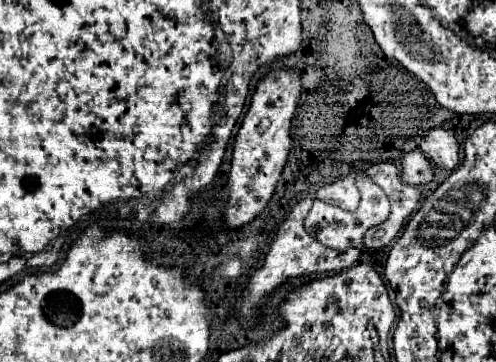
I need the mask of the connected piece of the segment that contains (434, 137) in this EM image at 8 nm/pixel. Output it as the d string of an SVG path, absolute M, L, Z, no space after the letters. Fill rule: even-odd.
M430 129L421 142L420 150L436 167L446 165L446 169L454 169L460 163L460 145L450 129Z

